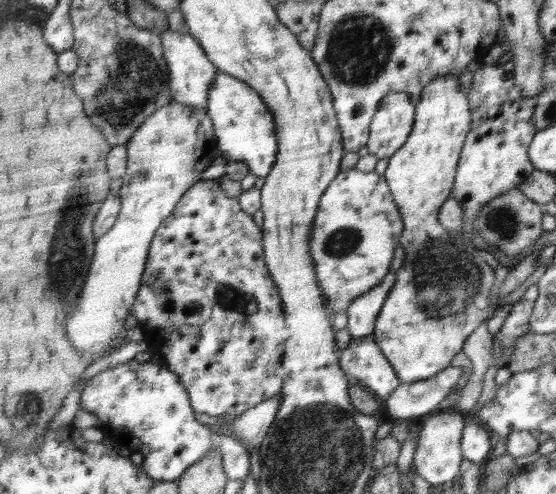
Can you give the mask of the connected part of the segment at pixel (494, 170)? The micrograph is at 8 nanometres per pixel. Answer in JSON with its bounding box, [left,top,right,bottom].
[451,63,536,233]

